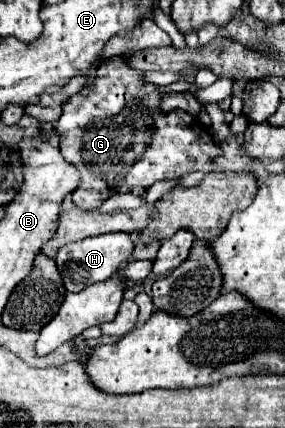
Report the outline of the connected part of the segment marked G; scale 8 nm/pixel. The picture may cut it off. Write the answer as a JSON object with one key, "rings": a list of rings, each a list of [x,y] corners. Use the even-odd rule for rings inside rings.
{"rings":[[[115,55],[103,61],[97,69],[93,91],[87,95],[73,95],[69,103],[63,105],[63,115],[57,121],[55,133],[61,139],[59,147],[63,157],[81,175],[81,183],[73,191],[73,203],[79,209],[99,207],[101,201],[117,193],[139,195],[161,179],[179,179],[191,171],[209,171],[209,161],[219,155],[217,145],[191,113],[181,109],[169,113],[161,111],[159,105],[163,97],[165,95],[159,93],[159,87],[155,83],[147,83],[143,79],[143,73],[131,67],[123,55]]]}

